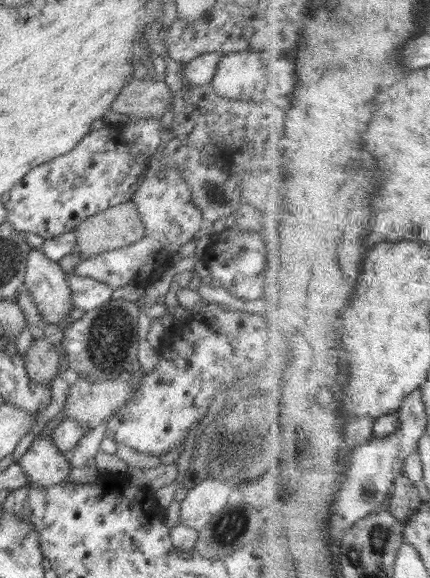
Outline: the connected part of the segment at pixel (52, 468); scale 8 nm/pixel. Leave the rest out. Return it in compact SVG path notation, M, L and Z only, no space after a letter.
M36 436L18 464L24 470L25 486L28 487L46 488L69 484L69 474L73 468L56 449L51 436Z

